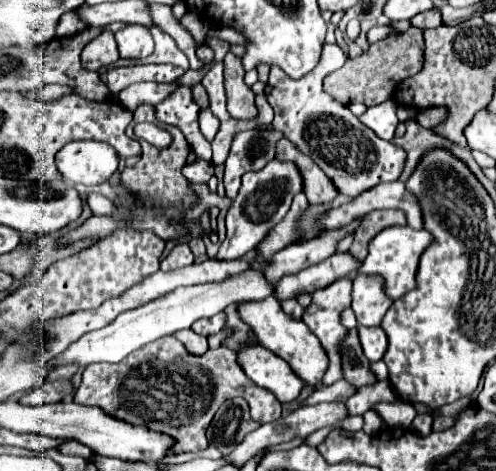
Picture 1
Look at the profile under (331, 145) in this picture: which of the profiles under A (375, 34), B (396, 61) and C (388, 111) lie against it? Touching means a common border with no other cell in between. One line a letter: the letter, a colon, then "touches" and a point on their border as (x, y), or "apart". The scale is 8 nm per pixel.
A: apart
B: touches (330, 94)
C: touches (373, 130)

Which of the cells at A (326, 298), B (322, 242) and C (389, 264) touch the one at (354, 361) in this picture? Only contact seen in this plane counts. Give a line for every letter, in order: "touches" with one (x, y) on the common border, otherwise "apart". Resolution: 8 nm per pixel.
A: touches (340, 354)
B: apart
C: apart

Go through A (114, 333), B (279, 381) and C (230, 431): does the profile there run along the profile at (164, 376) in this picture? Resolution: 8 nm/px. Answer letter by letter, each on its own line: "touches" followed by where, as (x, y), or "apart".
A: touches (129, 353)
B: touches (253, 381)
C: touches (222, 404)

